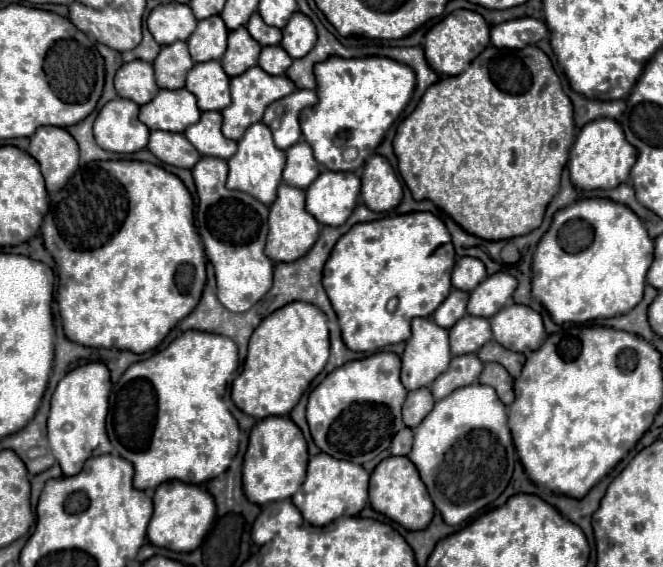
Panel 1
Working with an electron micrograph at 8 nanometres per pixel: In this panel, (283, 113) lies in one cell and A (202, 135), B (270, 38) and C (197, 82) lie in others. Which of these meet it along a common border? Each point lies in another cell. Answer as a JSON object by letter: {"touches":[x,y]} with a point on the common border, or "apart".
{"A":"apart","B":"apart","C":"apart"}

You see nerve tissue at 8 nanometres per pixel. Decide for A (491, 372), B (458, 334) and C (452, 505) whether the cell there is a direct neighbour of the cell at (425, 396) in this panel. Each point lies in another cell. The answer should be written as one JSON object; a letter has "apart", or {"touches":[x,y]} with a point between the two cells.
{"A":"apart","B":"apart","C":{"touches":[425,416]}}

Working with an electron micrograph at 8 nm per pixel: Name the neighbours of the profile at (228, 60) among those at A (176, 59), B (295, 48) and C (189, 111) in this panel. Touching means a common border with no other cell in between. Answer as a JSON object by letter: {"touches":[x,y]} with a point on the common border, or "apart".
{"A":"apart","B":"apart","C":"apart"}

